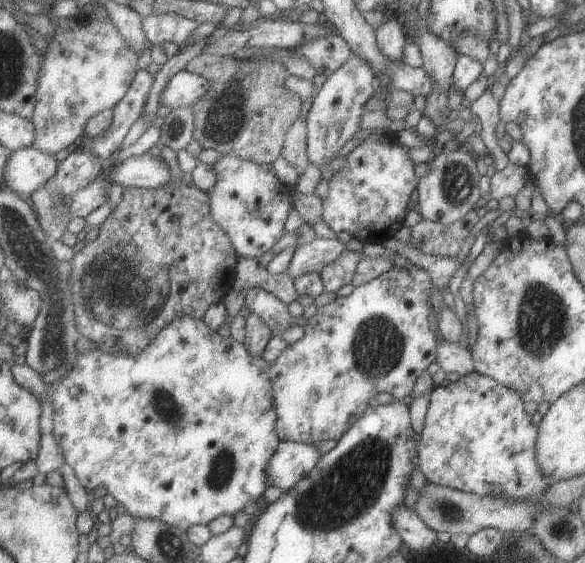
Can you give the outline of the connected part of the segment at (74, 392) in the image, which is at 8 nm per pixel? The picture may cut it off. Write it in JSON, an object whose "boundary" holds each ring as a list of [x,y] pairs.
{"boundary":[[[193,316],[177,318],[167,326],[149,347],[138,356],[129,354],[110,354],[99,347],[83,351],[75,362],[71,373],[60,382],[55,382],[53,434],[57,445],[63,451],[65,462],[76,471],[79,483],[91,494],[99,485],[103,485],[107,493],[121,502],[131,515],[149,520],[161,520],[178,528],[189,529],[192,525],[205,524],[223,514],[235,515],[245,509],[249,503],[259,500],[268,485],[268,463],[278,450],[282,439],[277,432],[277,410],[274,404],[274,387],[270,378],[271,364],[263,357],[250,354],[245,344],[226,338],[218,331],[209,329],[205,321]]]}

